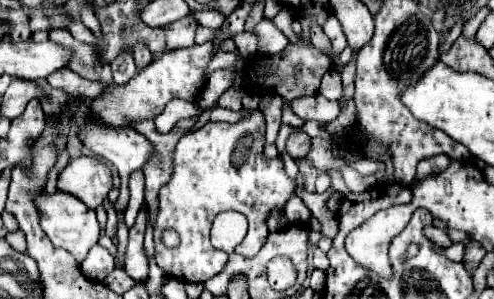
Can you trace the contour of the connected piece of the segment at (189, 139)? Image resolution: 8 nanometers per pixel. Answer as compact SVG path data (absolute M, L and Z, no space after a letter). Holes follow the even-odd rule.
M248 110L244 116L230 124L230 122L206 122L202 128L184 134L174 150L174 174L172 180L160 190L160 212L154 224L154 244L156 244L156 264L174 278L180 278L184 282L206 282L208 278L216 276L226 260L226 252L218 252L210 242L210 228L212 220L222 210L236 210L242 212L248 218L248 234L240 246L236 246L236 254L250 258L258 254L258 250L264 246L268 230L266 230L266 214L274 206L284 206L286 200L294 194L294 182L286 176L282 168L282 160L274 158L268 160L262 154L264 148L264 130L266 120L262 110ZM164 230L174 230L180 236L180 244L176 248L166 248L162 242Z

